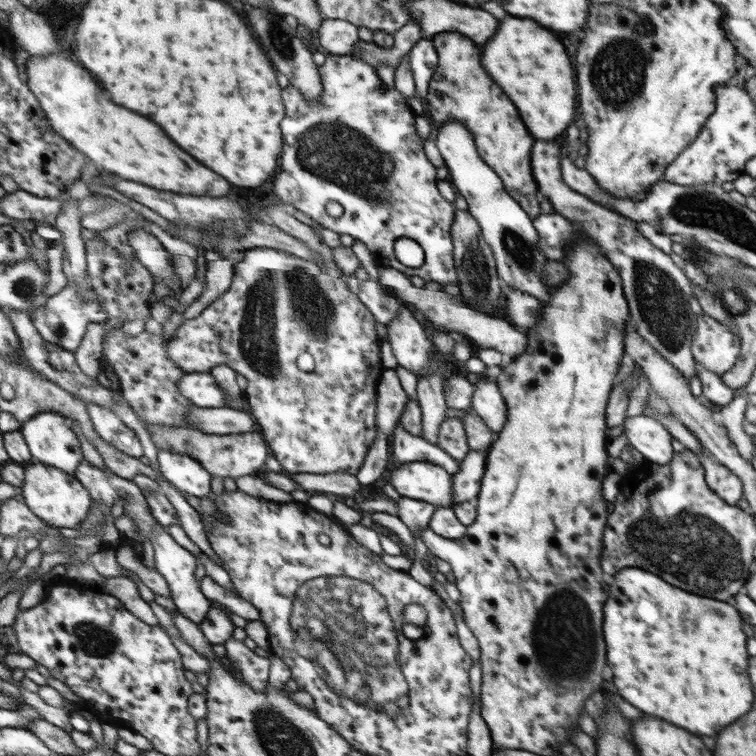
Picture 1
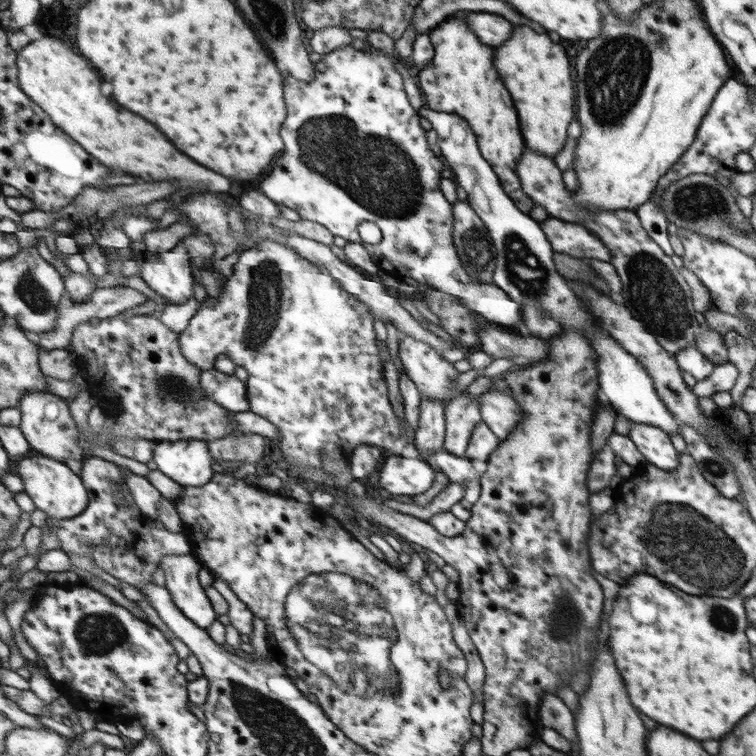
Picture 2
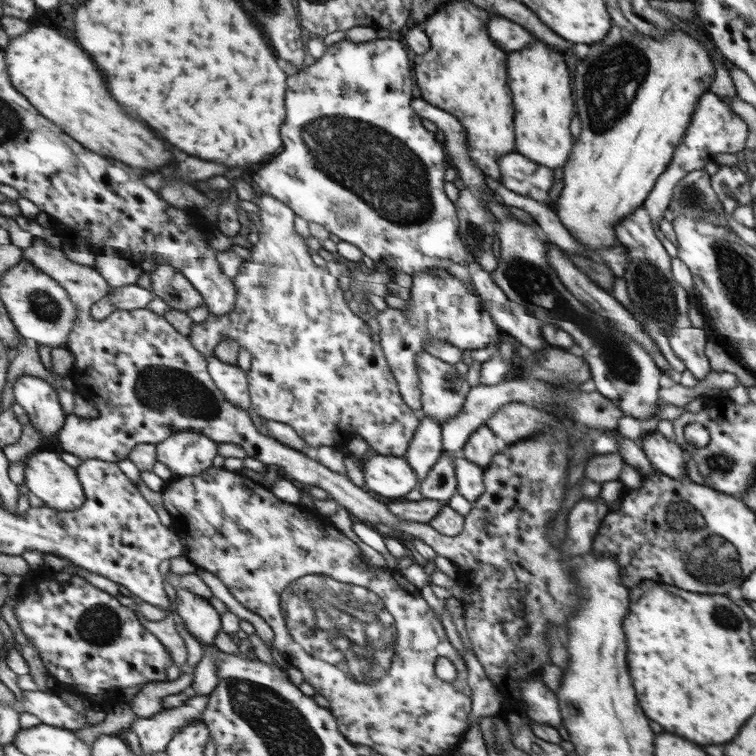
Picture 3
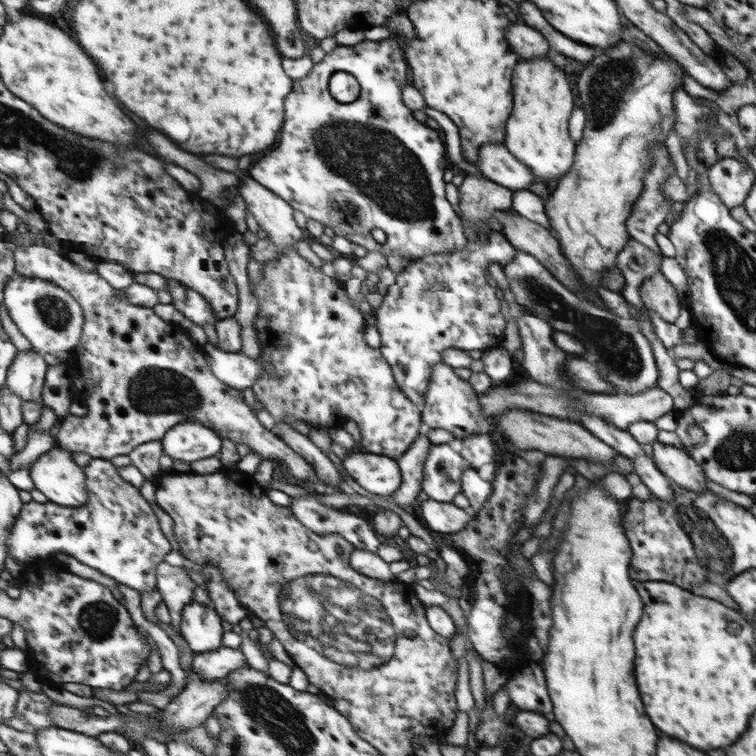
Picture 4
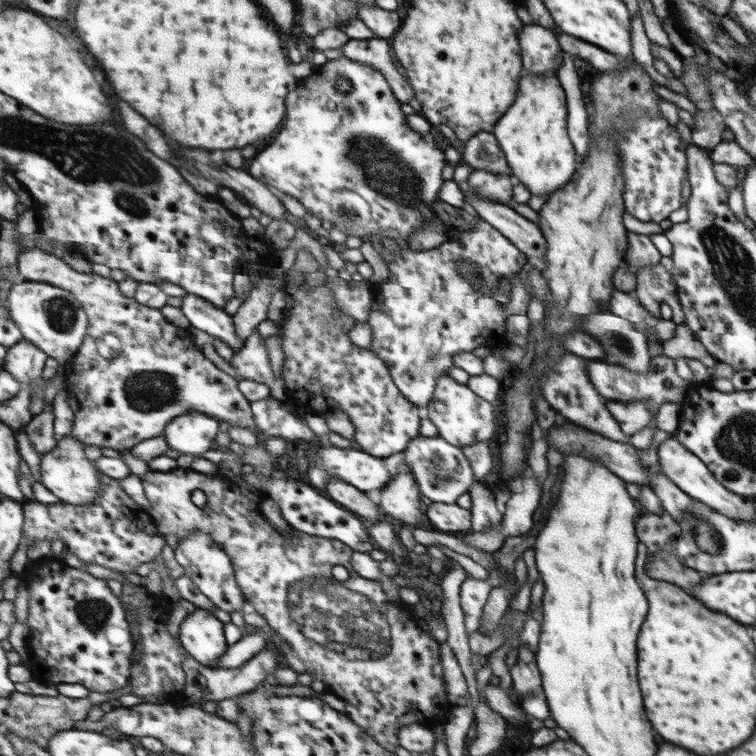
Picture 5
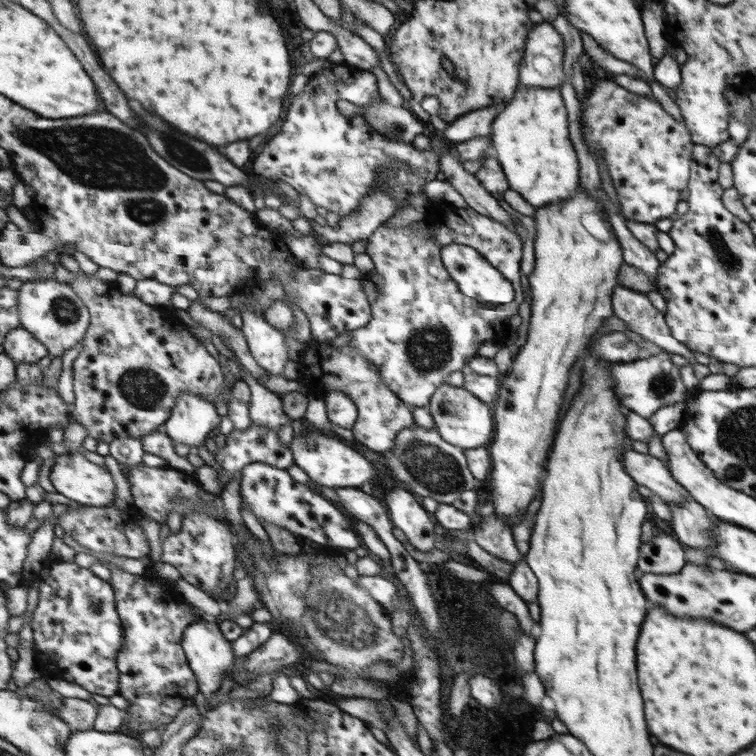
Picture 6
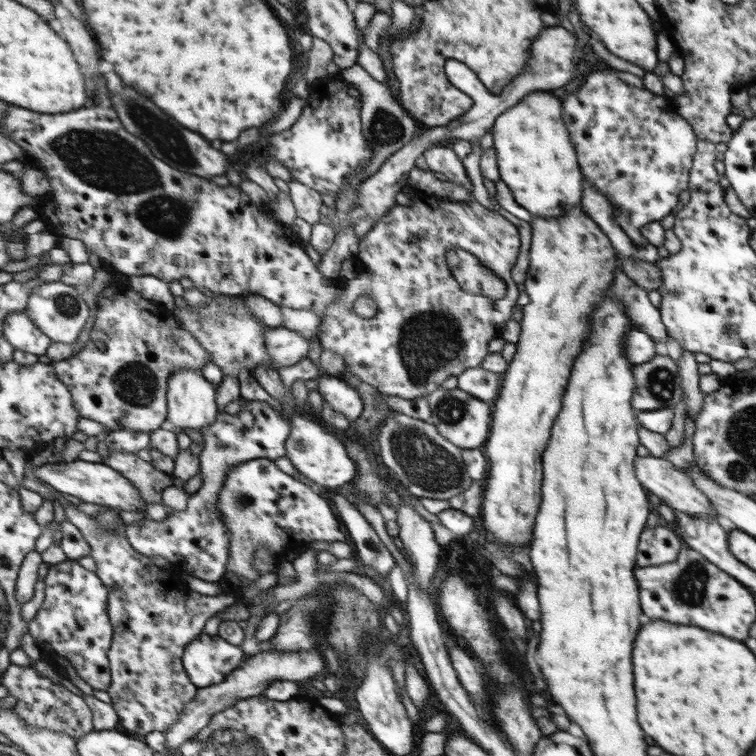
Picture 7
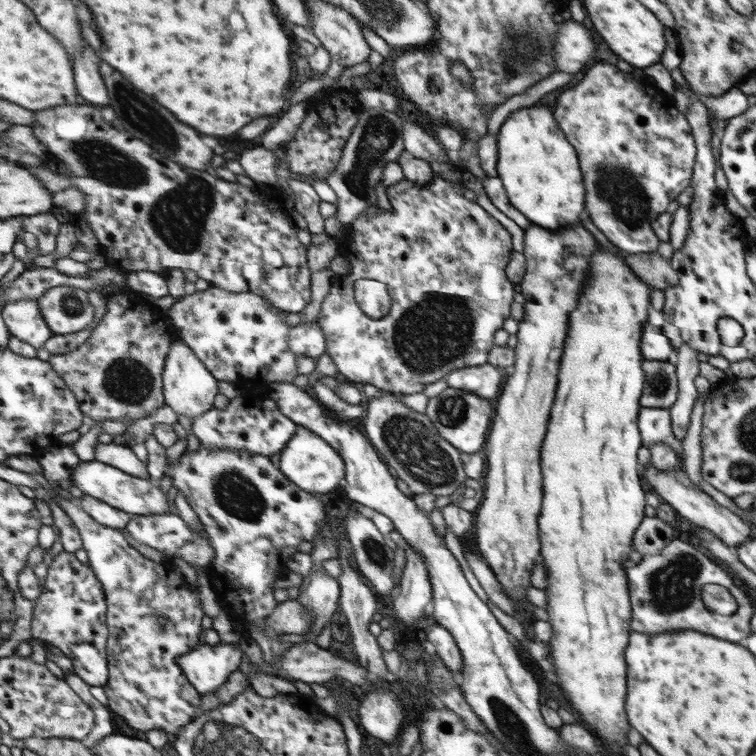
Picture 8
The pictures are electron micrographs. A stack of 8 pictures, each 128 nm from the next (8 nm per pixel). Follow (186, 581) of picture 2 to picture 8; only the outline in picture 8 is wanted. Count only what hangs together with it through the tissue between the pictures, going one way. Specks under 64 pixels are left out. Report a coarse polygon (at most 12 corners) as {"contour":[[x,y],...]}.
{"contour":[[233,644],[199,645],[179,658],[200,694],[226,684],[241,650]]}

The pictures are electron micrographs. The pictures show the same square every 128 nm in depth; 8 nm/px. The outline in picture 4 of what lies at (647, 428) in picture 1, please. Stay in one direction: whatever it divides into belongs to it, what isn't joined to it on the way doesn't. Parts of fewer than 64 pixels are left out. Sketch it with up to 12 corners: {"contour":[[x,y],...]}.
{"contour":[[657,440],[654,465],[670,482],[708,490],[702,467],[685,451]]}

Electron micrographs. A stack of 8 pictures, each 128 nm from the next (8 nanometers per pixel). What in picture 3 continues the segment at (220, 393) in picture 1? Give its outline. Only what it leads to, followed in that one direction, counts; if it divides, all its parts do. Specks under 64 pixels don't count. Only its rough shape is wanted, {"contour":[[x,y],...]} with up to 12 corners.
{"contour":[[208,359],[210,375],[225,398],[241,410],[250,408],[245,371]]}

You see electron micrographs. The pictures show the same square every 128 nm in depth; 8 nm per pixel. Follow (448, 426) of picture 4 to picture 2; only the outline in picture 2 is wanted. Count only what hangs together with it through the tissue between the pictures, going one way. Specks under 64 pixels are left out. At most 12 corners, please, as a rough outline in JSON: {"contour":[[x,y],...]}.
{"contour":[[403,334],[397,358],[423,397],[442,405],[457,370],[426,342]]}

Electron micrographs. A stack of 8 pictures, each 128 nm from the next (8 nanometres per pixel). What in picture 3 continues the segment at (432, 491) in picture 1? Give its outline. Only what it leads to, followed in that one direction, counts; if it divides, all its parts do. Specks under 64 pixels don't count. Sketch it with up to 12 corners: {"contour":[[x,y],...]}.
{"contour":[[377,454],[359,464],[363,488],[385,498],[419,485],[404,457]]}

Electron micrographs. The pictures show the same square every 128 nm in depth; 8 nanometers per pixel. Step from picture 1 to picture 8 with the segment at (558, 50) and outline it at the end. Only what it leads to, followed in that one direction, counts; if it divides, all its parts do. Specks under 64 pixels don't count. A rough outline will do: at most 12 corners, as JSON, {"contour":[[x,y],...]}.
{"contour":[[550,108],[509,113],[496,178],[530,224],[571,228],[577,156]]}

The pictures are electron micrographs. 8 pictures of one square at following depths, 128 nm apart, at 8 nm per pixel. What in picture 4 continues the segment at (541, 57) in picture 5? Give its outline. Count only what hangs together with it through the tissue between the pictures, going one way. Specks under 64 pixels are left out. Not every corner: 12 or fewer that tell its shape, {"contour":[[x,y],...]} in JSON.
{"contour":[[523,24],[507,26],[507,42],[521,58],[549,52],[543,36]]}

